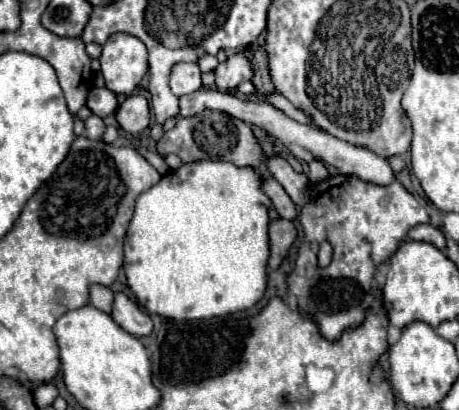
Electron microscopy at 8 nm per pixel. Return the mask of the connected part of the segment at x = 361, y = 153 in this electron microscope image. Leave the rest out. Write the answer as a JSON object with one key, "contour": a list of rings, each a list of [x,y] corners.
{"contour":[[[201,88],[193,94],[187,94],[187,96],[181,96],[179,98],[179,114],[181,116],[193,116],[193,114],[201,114],[203,110],[219,110],[219,112],[225,112],[233,118],[239,118],[247,124],[255,124],[259,128],[263,128],[271,138],[275,138],[277,142],[281,142],[295,158],[301,158],[305,162],[311,162],[311,160],[319,160],[325,164],[325,168],[329,170],[331,176],[357,176],[365,182],[373,182],[373,184],[389,184],[395,180],[395,174],[389,166],[389,162],[381,156],[377,156],[375,152],[367,150],[367,148],[359,148],[359,146],[353,146],[349,142],[343,142],[331,134],[323,134],[311,126],[305,126],[305,124],[299,124],[295,120],[291,120],[289,116],[285,116],[281,110],[277,110],[275,106],[271,104],[259,104],[259,102],[241,102],[237,96],[229,94],[229,92],[219,92],[219,90],[207,90],[207,88]]]}

